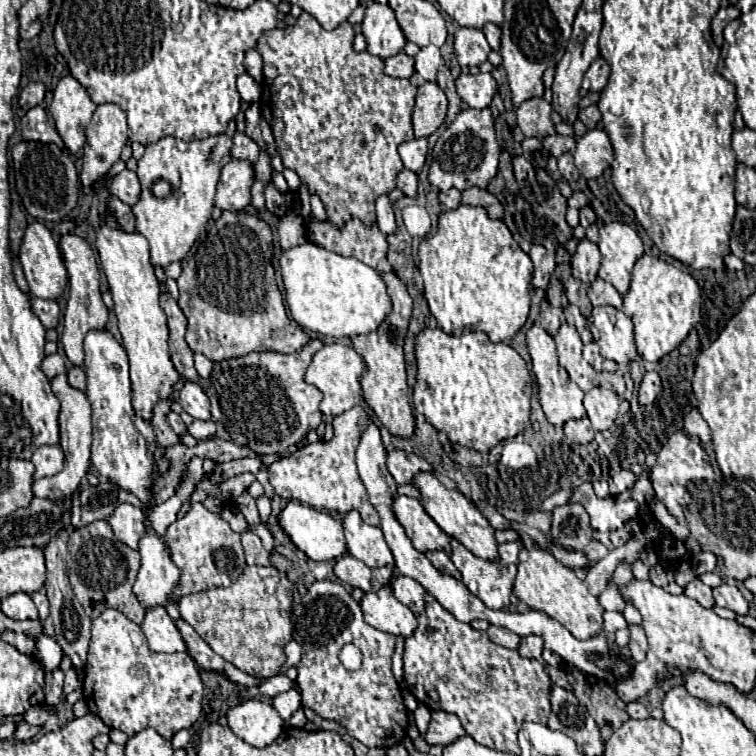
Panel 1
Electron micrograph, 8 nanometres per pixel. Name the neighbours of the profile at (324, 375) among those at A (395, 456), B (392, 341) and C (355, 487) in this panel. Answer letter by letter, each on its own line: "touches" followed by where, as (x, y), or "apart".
A: apart
B: touches (364, 367)
C: touches (348, 410)

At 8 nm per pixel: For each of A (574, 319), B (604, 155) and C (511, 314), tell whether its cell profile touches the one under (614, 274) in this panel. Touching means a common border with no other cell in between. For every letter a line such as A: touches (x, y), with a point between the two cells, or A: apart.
A: apart
B: apart
C: apart

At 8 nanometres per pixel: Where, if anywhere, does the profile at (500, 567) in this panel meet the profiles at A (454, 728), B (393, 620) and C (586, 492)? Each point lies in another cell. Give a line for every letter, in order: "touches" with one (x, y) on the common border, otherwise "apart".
A: apart
B: apart
C: apart

